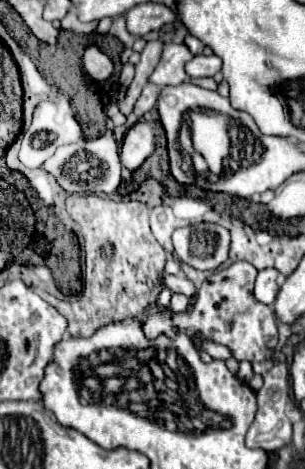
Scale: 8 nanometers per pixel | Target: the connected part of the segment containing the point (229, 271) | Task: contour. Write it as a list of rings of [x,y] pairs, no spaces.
[[[235,262],[223,270],[213,272],[203,282],[189,310],[173,312],[171,308],[165,308],[157,302],[153,306],[147,306],[137,316],[137,320],[141,322],[147,340],[155,340],[159,334],[175,336],[175,332],[183,332],[191,338],[191,342],[199,346],[205,340],[227,346],[237,362],[261,362],[273,356],[277,348],[277,320],[267,304],[259,304],[259,300],[255,300],[255,278],[255,266],[251,266],[249,262]]]

